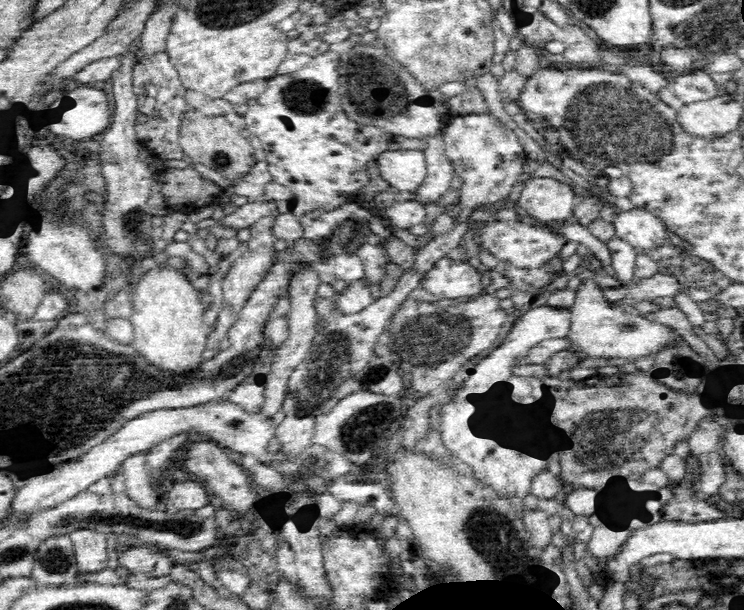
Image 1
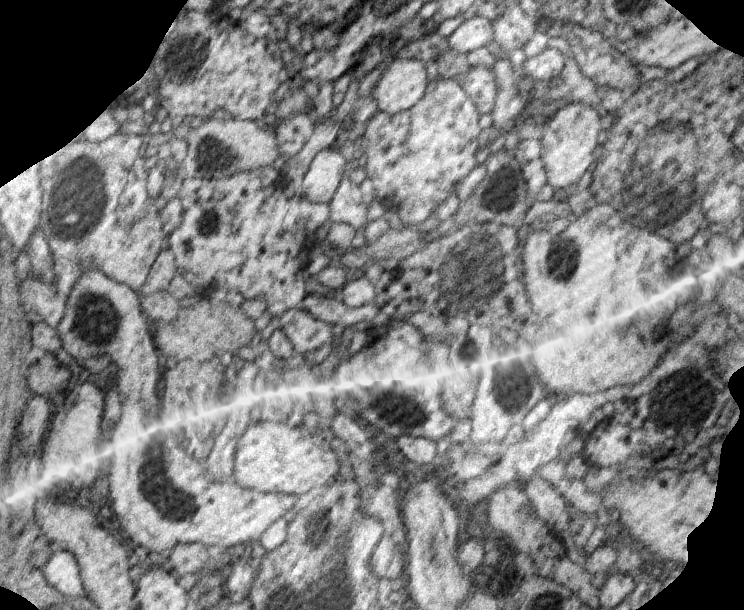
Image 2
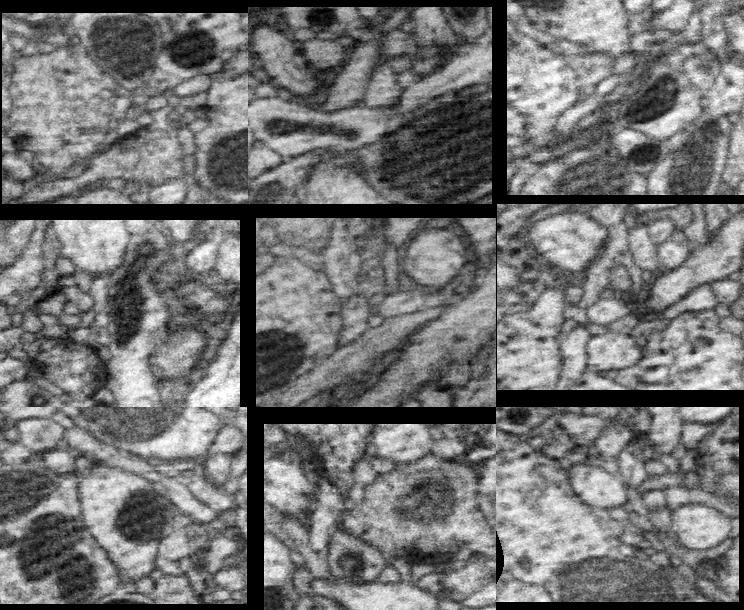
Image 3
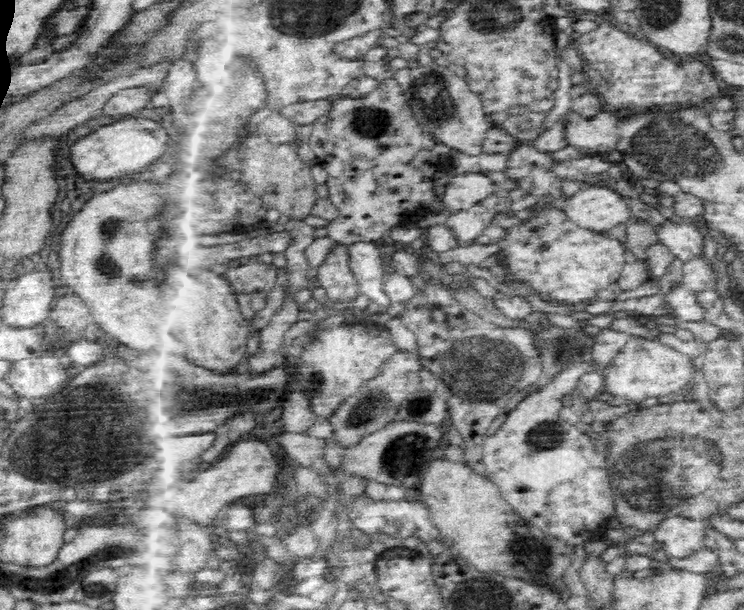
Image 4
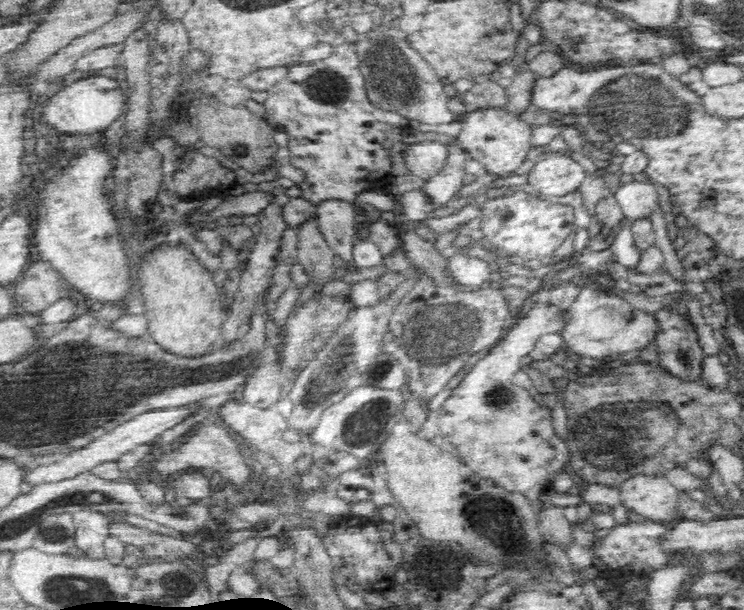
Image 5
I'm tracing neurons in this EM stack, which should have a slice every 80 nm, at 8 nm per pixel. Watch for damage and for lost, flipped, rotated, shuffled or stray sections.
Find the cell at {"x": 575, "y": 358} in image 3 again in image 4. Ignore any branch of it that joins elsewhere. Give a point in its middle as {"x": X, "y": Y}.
{"x": 468, "y": 225}

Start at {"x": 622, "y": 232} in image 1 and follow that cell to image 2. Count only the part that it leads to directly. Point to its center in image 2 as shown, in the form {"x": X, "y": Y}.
{"x": 474, "y": 32}

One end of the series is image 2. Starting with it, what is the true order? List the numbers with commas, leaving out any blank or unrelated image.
2, 4, 5, 1, 3

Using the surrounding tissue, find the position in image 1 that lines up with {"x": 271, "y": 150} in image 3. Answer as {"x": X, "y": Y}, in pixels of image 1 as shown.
{"x": 239, "y": 401}

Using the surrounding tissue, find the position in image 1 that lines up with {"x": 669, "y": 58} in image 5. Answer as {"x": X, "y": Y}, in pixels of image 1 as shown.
{"x": 637, "y": 73}

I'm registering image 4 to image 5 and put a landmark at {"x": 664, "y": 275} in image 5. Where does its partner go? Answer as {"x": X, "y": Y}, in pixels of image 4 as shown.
{"x": 718, "y": 323}

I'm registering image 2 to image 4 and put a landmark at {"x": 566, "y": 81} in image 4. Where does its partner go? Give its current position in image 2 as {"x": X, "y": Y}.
{"x": 282, "y": 39}

